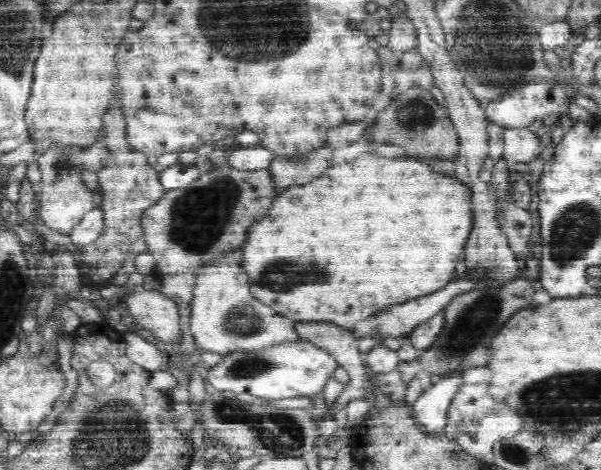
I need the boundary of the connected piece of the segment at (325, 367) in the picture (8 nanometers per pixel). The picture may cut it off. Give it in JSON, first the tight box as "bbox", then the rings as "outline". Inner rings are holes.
{"bbox":[205,336,338,401],"outline":[[[298,336],[296,340],[284,340],[262,348],[240,348],[224,352],[220,364],[208,367],[205,382],[215,392],[246,392],[264,401],[297,396],[313,397],[314,394],[322,394],[326,382],[334,376],[338,366],[338,360],[327,348]]]}

